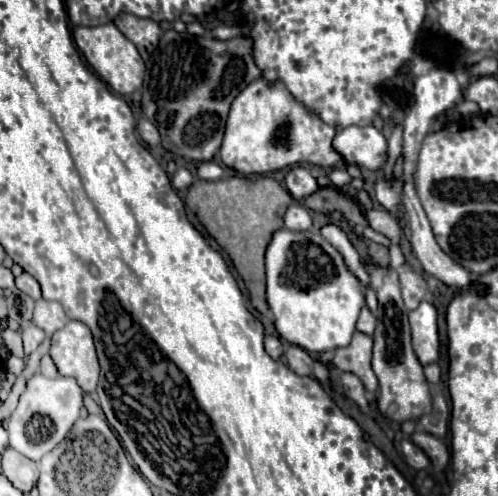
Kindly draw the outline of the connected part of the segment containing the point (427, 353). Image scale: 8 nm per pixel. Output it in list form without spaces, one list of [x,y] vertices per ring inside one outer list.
[[[421,302],[415,310],[409,312],[413,350],[419,362],[431,364],[439,358],[439,334],[437,334],[437,312],[433,304]]]

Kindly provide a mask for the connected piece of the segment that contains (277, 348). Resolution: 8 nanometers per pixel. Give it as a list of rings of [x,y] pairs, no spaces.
[[[265,336],[265,350],[273,360],[279,360],[279,356],[283,354],[281,340],[277,336]]]

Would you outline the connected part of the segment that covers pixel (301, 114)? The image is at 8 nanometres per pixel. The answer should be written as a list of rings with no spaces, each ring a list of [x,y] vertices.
[[[259,78],[243,88],[233,100],[219,156],[225,166],[239,174],[275,172],[297,162],[311,162],[331,168],[341,164],[341,156],[331,146],[335,132],[337,130],[333,126],[307,112],[307,108],[299,104],[281,82],[271,86]]]

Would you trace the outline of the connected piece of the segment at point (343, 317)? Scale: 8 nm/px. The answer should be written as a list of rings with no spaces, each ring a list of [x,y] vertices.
[[[275,230],[265,250],[265,274],[267,274],[267,304],[275,316],[275,330],[289,344],[297,344],[307,352],[325,352],[347,346],[355,332],[359,310],[365,304],[361,282],[349,268],[345,268],[343,256],[319,234],[319,232],[291,232]]]

